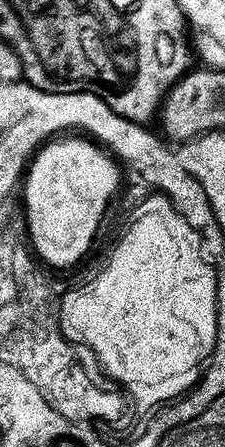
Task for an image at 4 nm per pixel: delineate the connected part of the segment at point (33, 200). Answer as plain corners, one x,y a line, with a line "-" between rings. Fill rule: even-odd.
69,141
69,145
53,145
53,149
46,149
41,154
41,161
31,165
23,186
23,216
30,248
48,268
65,269
86,255
119,185
118,167
115,159
105,161
104,154
93,153
89,145
77,145
77,141

